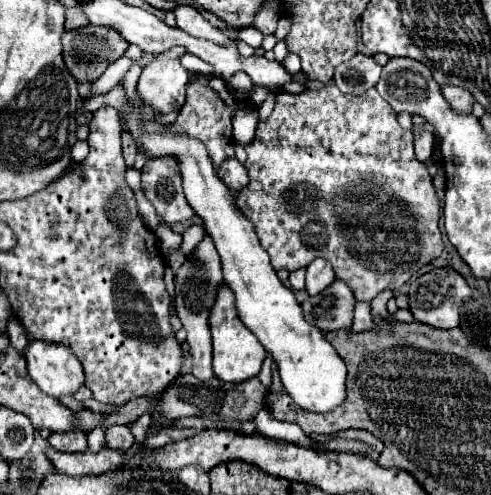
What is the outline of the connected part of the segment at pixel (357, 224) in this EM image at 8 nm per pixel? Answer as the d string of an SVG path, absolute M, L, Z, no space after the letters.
M327 84L321 90L307 88L301 94L279 92L271 116L257 124L255 138L251 144L245 146L245 152L247 152L247 160L243 166L249 172L249 186L245 186L241 192L237 192L237 206L255 224L259 242L269 252L271 264L275 270L287 268L289 272L293 272L293 270L309 266L309 262L315 258L325 258L333 264L335 276L339 280L347 282L349 288L353 288L355 300L369 302L383 290L391 290L391 292L399 290L421 266L425 266L441 256L443 240L441 240L441 232L439 232L439 198L431 184L431 176L427 172L427 166L415 158L413 134L409 130L403 130L397 124L397 114L379 96L379 92L375 88L371 88L369 92L365 92L361 96L343 94L343 92L339 92L339 88L335 84Z

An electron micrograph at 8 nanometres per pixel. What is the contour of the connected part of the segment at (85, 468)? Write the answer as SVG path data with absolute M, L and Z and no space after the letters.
M55 448L45 450L51 464L57 472L65 472L67 476L99 476L105 472L115 472L119 462L123 460L123 452L115 452L111 448L103 448L101 452L57 452Z

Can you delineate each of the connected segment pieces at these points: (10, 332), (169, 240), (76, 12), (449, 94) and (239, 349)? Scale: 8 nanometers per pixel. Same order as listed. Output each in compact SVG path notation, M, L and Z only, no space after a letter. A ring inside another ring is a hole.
M13 316L7 320L7 336L11 340L11 346L17 348L19 352L23 352L25 350L25 344L29 344L29 338L27 338L25 328L21 328L19 320L15 320Z
M159 224L159 228L155 230L155 234L157 234L159 242L161 242L161 250L163 252L167 252L169 248L177 248L181 244L181 236L175 234L175 232L171 232L167 224Z
M79 6L65 10L65 30L77 30L77 28L81 28L81 26L85 26L85 24L89 24L89 20L87 20L87 16L81 12Z
M443 86L443 96L453 106L453 110L457 110L457 112L471 112L473 94L469 90L459 88L459 86Z
M221 286L221 292L217 294L209 324L211 324L211 334L213 334L213 372L215 376L225 382L241 382L241 380L255 378L261 372L265 350L261 350L257 336L249 328L245 328L245 324L239 320L237 310L235 310L233 292L227 286Z

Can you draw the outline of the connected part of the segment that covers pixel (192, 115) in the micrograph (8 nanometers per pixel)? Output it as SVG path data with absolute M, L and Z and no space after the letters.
M197 76L195 82L187 86L187 100L179 112L179 118L171 124L173 130L187 134L189 138L197 138L203 144L207 144L207 150L215 162L215 168L219 166L219 160L225 158L225 148L231 144L231 118L237 110L237 102L231 96L227 84L217 76Z

